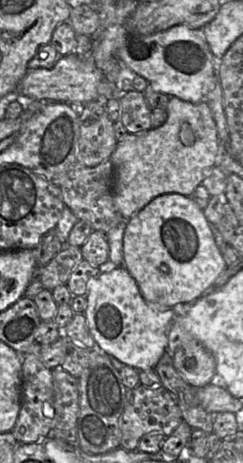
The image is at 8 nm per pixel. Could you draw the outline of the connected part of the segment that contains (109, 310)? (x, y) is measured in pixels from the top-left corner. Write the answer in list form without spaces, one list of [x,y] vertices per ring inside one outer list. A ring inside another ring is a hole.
[[[118,266],[89,279],[84,313],[95,342],[108,354],[138,371],[155,369],[167,350],[168,336],[177,316],[174,308],[153,306],[140,292],[135,279],[124,266]]]

